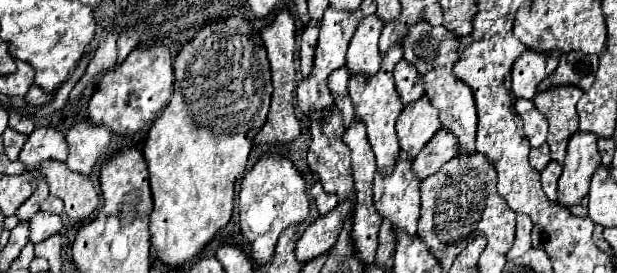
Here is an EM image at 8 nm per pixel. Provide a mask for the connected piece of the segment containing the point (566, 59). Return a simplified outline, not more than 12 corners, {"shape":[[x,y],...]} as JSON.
{"shape":[[561,54],[555,72],[539,90],[573,84],[589,90],[597,72],[597,56]]}

